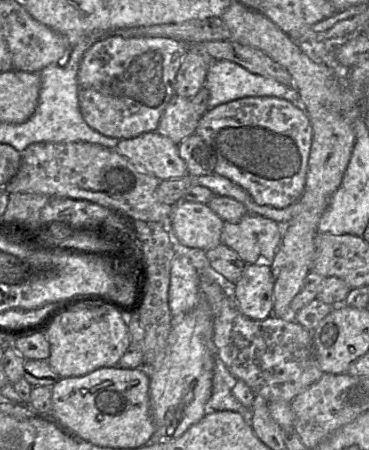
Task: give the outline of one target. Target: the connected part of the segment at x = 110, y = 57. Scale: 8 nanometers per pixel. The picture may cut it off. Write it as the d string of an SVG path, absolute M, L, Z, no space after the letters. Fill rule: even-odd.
M112 34L97 42L95 42L83 55L79 70L78 70L78 100L81 114L85 122L94 130L100 132L101 134L121 139L129 139L137 137L146 132L155 132L161 116L170 101L174 96L174 83L177 75L177 71L181 65L183 56L186 53L188 45L173 39L166 37L123 37L120 35Z

